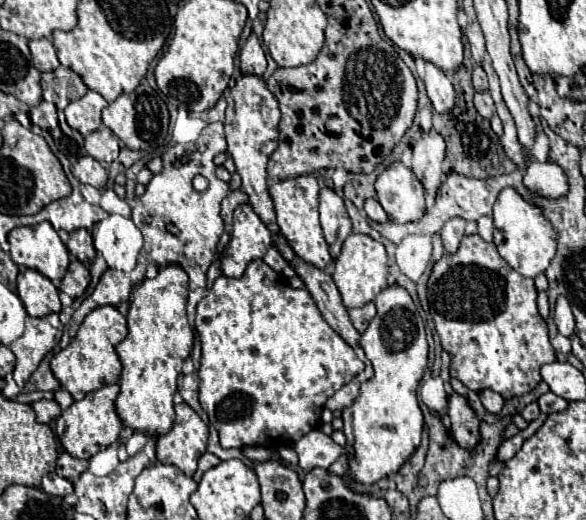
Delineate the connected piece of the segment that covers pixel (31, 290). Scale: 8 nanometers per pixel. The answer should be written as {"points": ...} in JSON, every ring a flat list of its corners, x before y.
{"points":[[20,268,18,296,30,316,44,318,52,312,60,312,60,298,56,286,42,274,30,268]]}

